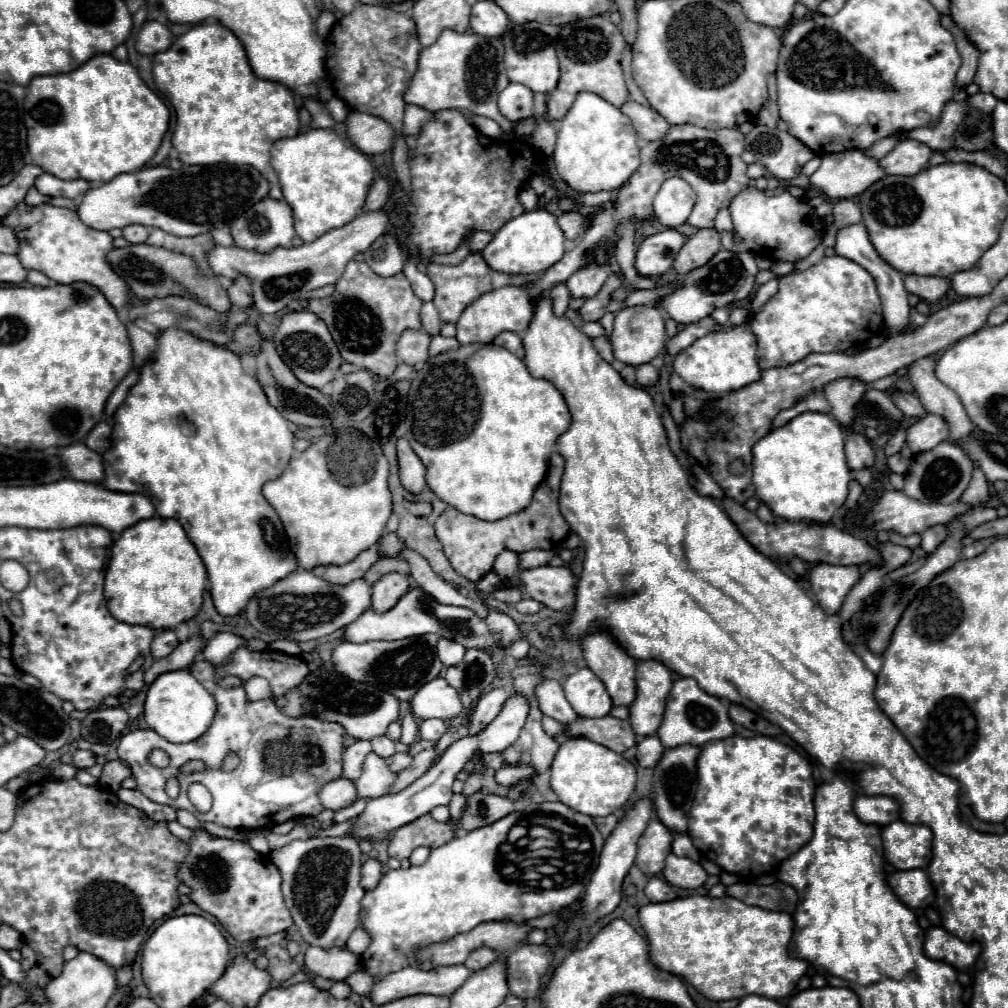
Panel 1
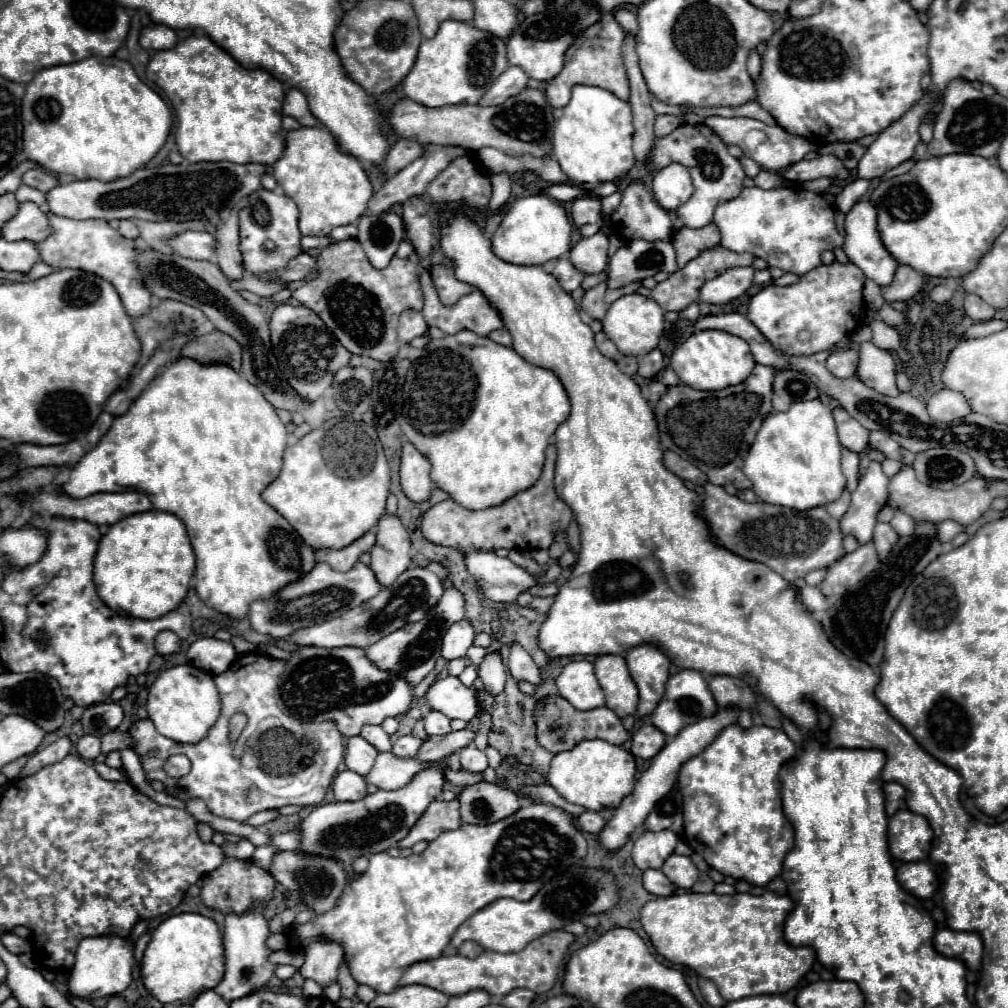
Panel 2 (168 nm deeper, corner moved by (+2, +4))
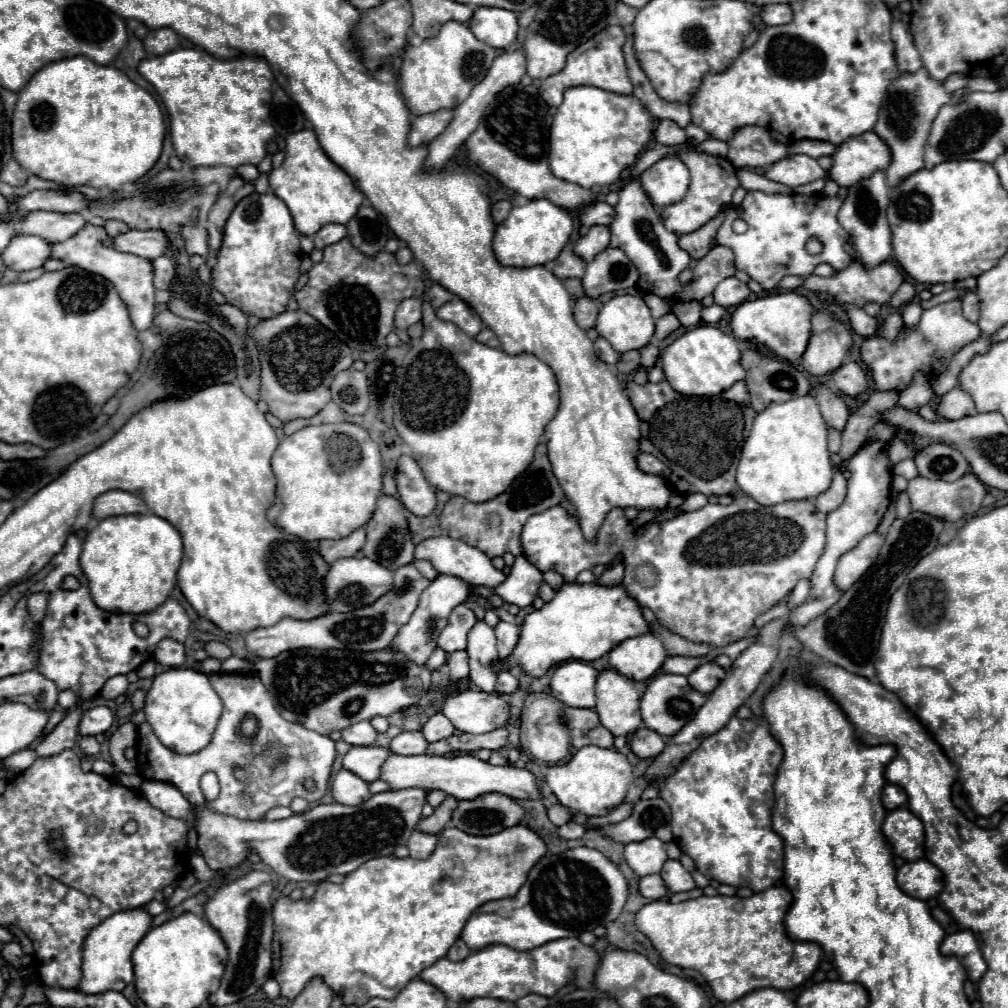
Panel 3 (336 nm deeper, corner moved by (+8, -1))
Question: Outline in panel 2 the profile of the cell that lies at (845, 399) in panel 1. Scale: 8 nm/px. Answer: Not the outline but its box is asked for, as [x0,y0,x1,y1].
[826,345,858,379]

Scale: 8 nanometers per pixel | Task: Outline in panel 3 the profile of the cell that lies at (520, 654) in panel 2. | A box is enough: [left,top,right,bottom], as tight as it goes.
[496,622,520,660]

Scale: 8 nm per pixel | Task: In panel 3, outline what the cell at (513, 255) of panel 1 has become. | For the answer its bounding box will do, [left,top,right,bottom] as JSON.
[494,200,574,268]

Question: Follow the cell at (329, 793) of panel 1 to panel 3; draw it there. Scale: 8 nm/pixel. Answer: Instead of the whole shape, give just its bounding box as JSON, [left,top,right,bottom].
[332,770,372,806]

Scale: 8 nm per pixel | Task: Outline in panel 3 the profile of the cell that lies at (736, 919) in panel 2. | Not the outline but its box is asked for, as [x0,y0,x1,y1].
[634,886,820,1002]

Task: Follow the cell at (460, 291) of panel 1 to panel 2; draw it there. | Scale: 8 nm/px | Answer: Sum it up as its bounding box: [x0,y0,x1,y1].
[430,265,474,305]

